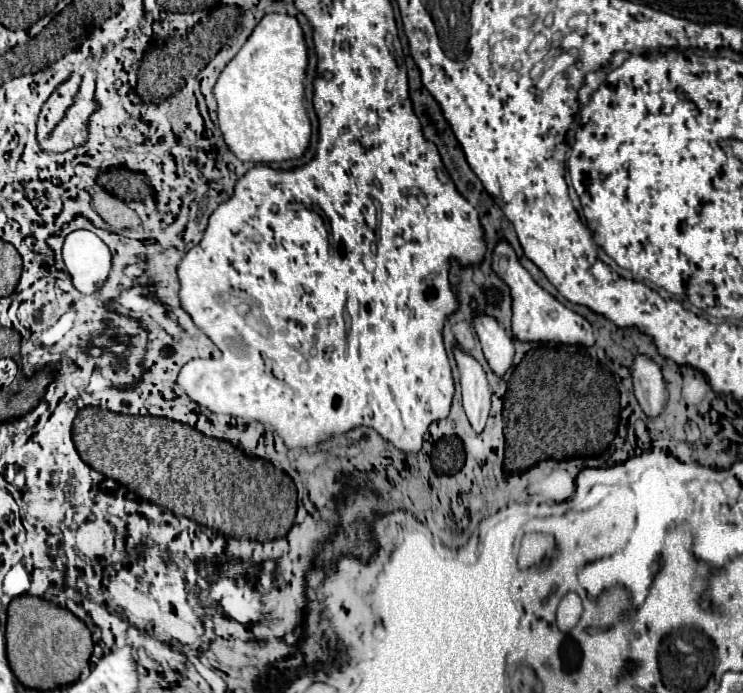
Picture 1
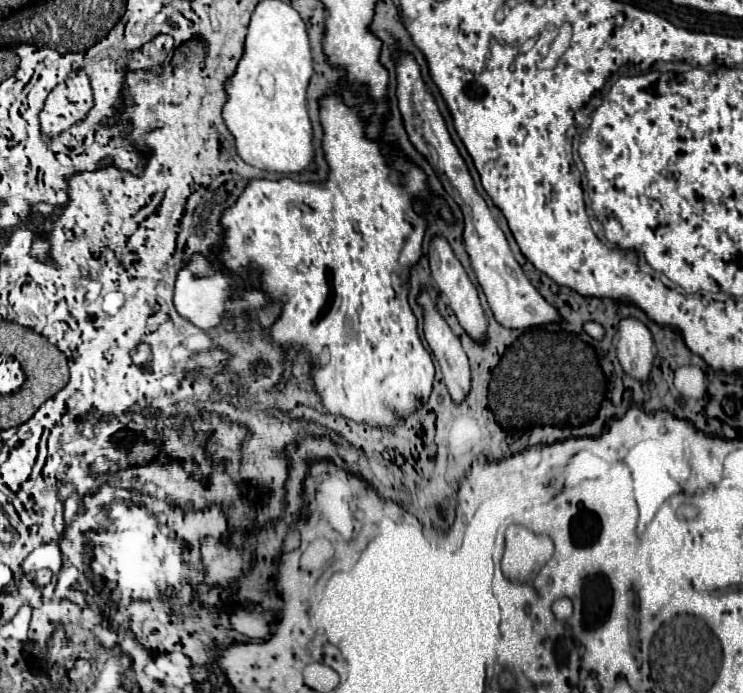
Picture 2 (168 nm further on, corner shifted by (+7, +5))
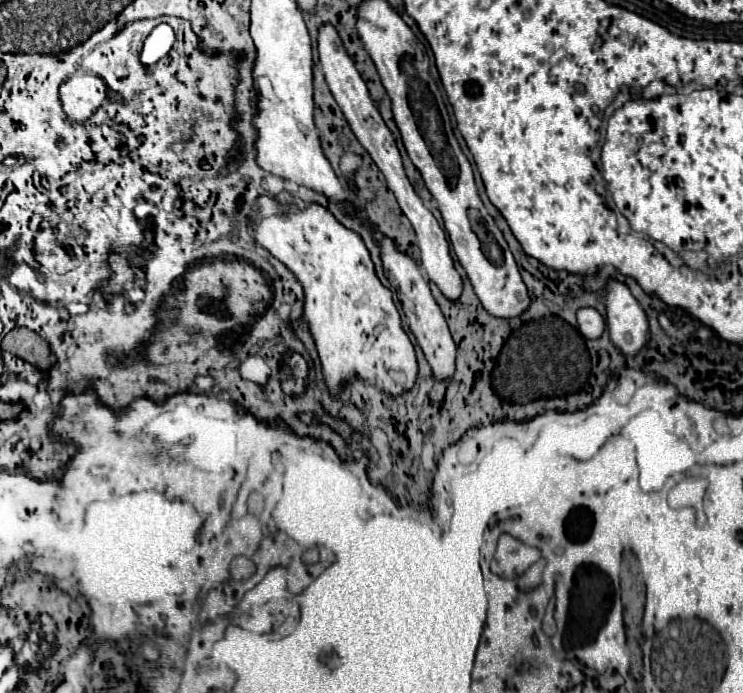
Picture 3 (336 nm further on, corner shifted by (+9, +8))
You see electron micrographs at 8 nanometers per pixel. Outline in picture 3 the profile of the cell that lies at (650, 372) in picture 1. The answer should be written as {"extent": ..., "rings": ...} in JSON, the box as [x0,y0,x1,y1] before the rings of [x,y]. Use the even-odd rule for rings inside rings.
{"extent":[605,280,649,356],"rings":[[[615,280],[607,286],[605,308],[611,342],[625,356],[635,356],[647,344],[649,336],[649,322],[643,308],[633,298],[629,288]]]}

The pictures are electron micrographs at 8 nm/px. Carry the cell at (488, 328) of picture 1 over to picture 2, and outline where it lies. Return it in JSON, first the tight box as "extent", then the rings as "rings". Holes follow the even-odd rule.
{"extent":[429,237,487,339],"rings":[[[433,237],[429,243],[429,267],[431,267],[431,277],[437,283],[439,291],[447,297],[449,307],[453,309],[453,313],[457,315],[461,327],[473,337],[473,339],[483,339],[483,331],[487,331],[487,319],[483,315],[481,309],[481,301],[477,295],[475,285],[469,281],[463,265],[459,263],[459,259],[453,255],[451,245],[445,237]]]}

